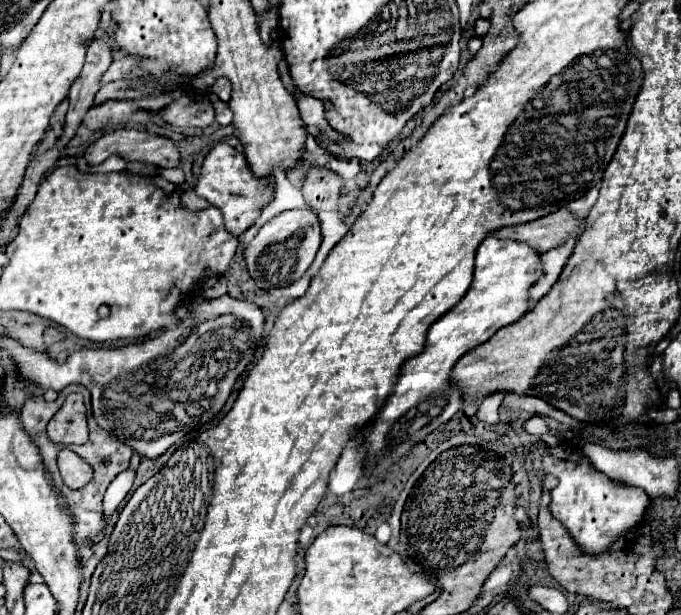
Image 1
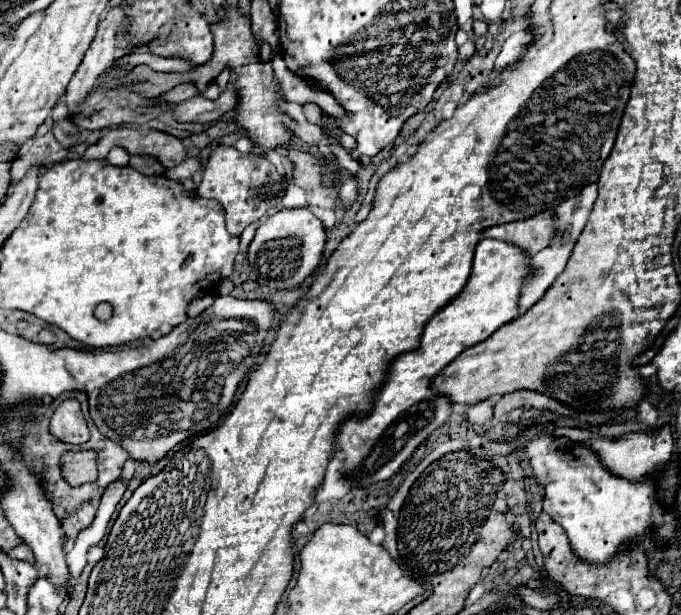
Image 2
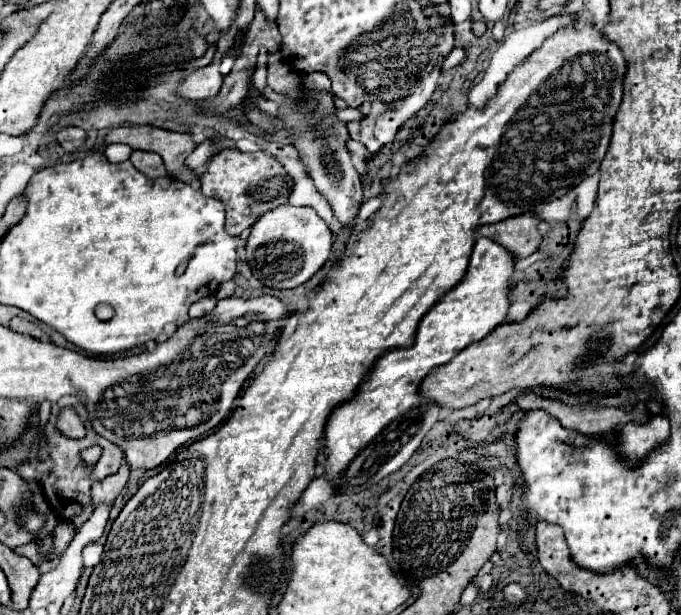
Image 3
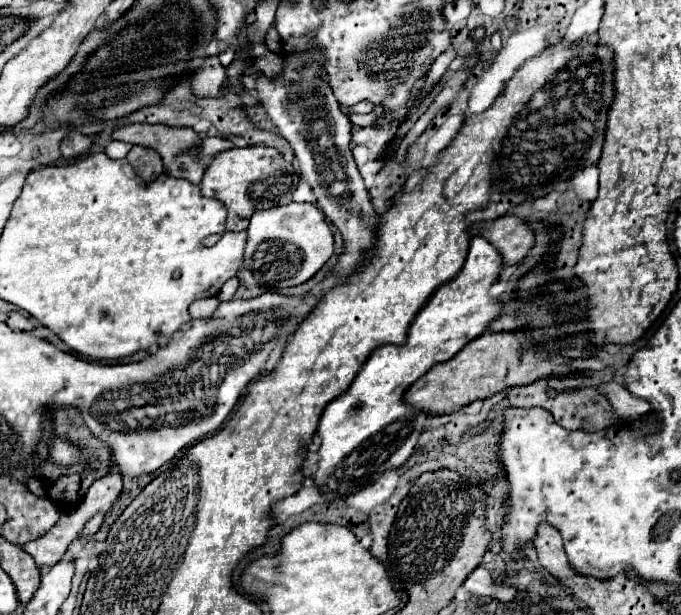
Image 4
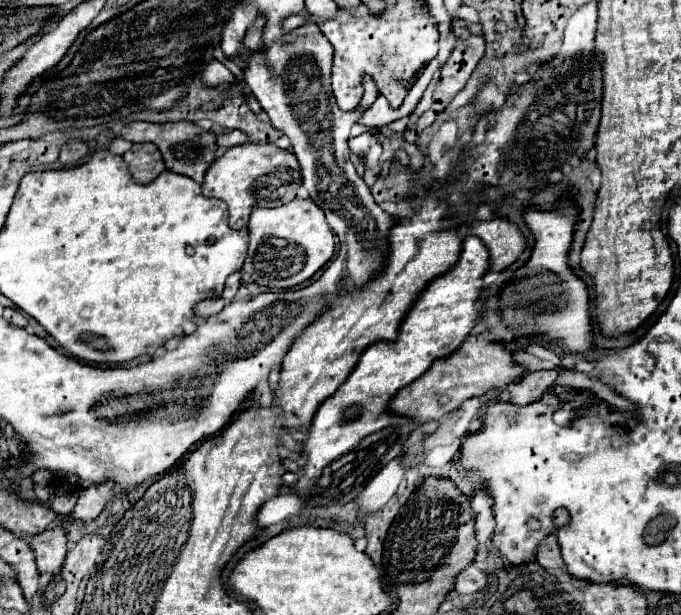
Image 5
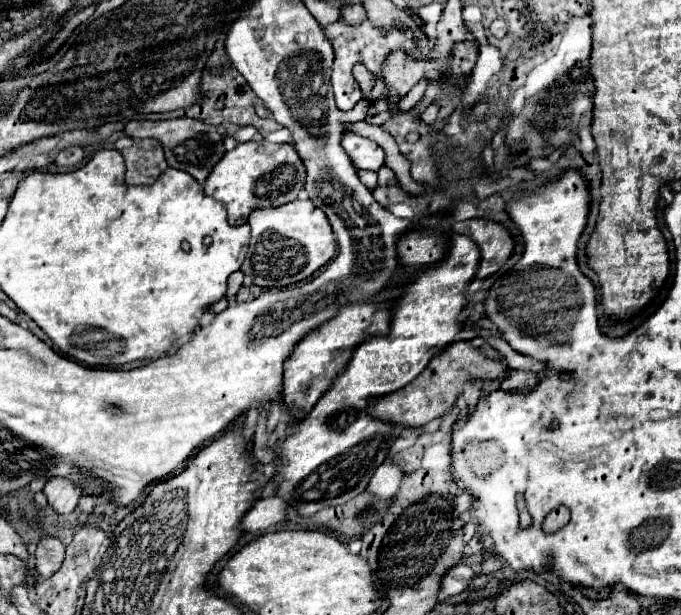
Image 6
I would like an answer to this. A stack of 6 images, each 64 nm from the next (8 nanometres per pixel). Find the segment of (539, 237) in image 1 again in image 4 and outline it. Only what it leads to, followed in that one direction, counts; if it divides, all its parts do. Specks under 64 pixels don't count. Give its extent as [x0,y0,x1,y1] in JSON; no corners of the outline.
[480,216,534,266]

